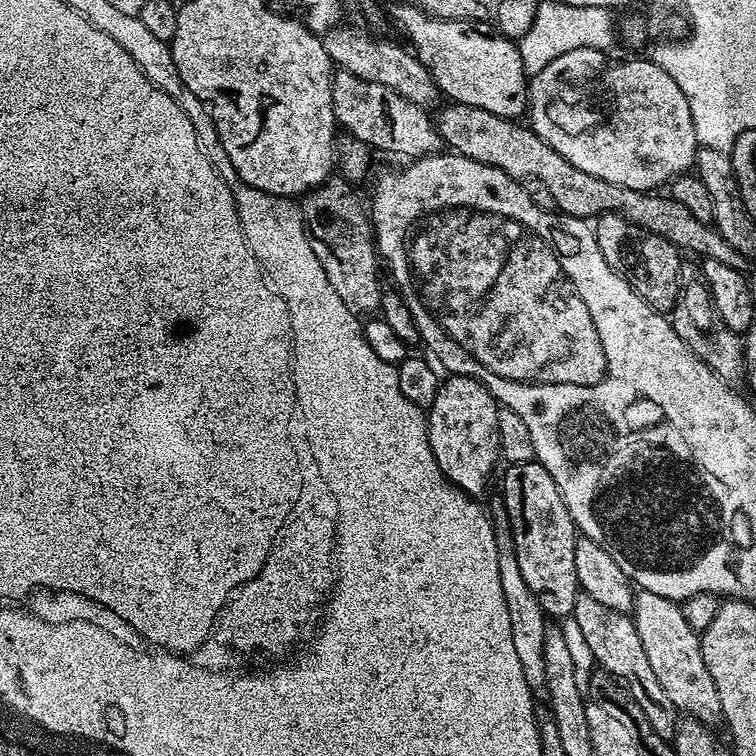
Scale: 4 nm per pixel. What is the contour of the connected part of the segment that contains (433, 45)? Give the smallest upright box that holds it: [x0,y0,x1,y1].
[392,2,529,120]

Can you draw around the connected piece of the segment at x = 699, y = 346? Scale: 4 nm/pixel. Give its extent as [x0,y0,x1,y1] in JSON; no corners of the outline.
[670,279,746,386]

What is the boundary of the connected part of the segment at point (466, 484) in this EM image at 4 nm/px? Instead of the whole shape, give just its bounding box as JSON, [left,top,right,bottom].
[426,375,502,498]

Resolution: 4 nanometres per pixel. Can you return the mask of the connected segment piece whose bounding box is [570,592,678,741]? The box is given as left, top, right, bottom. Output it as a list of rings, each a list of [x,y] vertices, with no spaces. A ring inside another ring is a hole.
[[[579,592],[574,602],[574,610],[570,617],[571,623],[576,623],[580,636],[597,663],[596,666],[608,675],[615,677],[628,689],[628,692],[645,711],[646,718],[654,732],[666,741],[671,741],[676,733],[676,721],[678,719],[677,709],[674,708],[666,690],[662,689],[654,670],[647,661],[646,652],[639,641],[638,632],[634,626],[631,615],[627,612],[610,610],[610,606],[602,606],[590,594]]]

